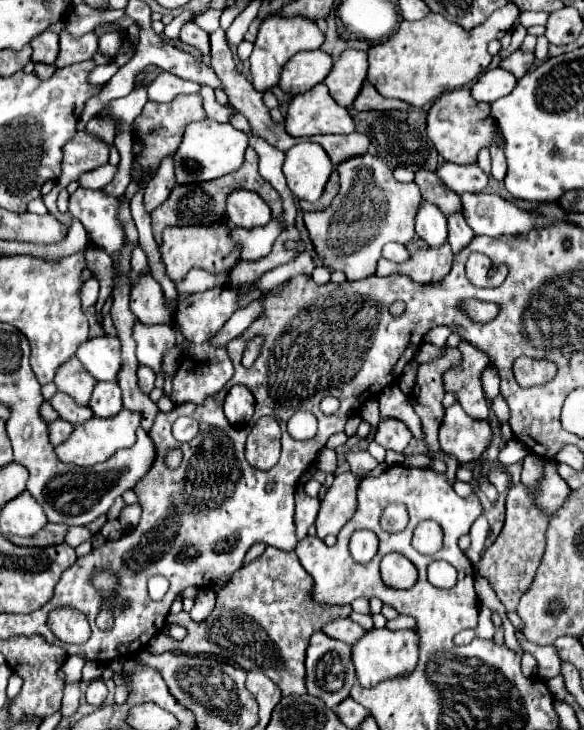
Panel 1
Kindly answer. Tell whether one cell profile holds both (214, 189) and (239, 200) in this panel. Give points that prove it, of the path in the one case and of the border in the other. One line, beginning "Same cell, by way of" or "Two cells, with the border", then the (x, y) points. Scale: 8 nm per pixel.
Two cells, with the border (227, 221), (226, 201), (235, 190), (248, 190), (257, 193), (271, 208), (272, 217)

